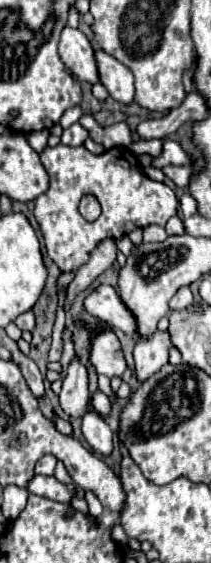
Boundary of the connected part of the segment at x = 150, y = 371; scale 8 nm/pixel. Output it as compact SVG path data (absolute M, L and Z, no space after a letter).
M155 331L151 339L137 339L135 343L135 377L137 381L145 381L155 375L167 363L167 349L171 347L169 333Z

